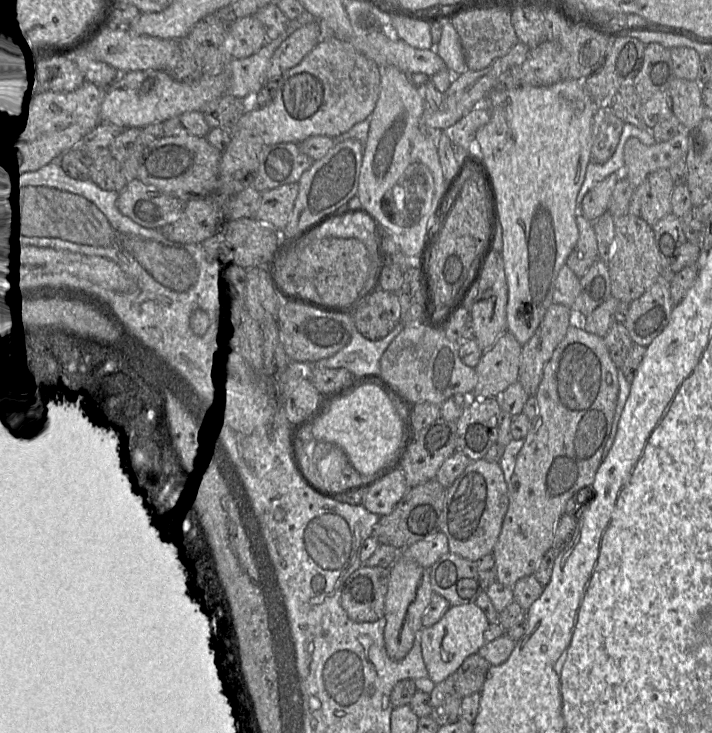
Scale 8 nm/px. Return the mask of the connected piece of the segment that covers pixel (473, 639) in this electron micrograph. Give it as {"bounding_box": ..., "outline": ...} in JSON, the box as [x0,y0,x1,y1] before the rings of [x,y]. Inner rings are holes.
{"bounding_box":[418,603,489,684],"outline":[[[469,603],[450,606],[436,624],[423,627],[418,638],[428,677],[438,684],[452,675],[467,657],[478,653],[486,643],[484,633],[489,624],[481,608],[475,603]]]}

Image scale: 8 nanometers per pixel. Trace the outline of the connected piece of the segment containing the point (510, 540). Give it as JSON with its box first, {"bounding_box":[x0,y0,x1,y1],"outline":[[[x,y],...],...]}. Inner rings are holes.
{"bounding_box":[492,321,618,587],"outline":[[[574,321],[544,367],[535,395],[538,412],[530,421],[508,483],[508,509],[492,552],[497,569],[496,581],[499,583],[513,587],[519,579],[534,575],[541,558],[553,546],[557,524],[566,514],[569,499],[585,487],[594,487],[618,404],[617,376],[617,367],[610,358],[604,339],[586,332],[580,323]]]}

